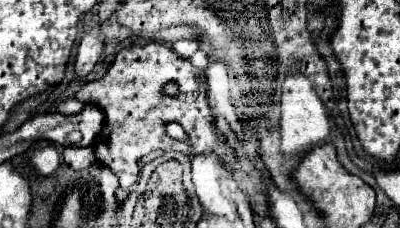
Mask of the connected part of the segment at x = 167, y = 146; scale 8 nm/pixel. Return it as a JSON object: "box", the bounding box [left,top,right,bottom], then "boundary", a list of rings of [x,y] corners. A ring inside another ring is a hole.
{"box":[76,44,228,188],"boundary":[[[144,44],[134,48],[124,48],[116,54],[108,72],[88,82],[88,88],[80,88],[76,98],[84,104],[96,104],[106,114],[106,124],[100,132],[100,140],[106,146],[104,152],[96,152],[102,164],[114,170],[120,178],[120,188],[130,188],[138,178],[138,162],[142,156],[154,150],[176,150],[180,154],[216,154],[226,160],[226,150],[222,142],[228,140],[218,128],[214,112],[208,104],[206,74],[192,66],[190,58],[178,56],[172,48],[154,48],[158,44]],[[168,82],[178,84],[176,96],[164,92]],[[178,122],[188,140],[180,142],[166,134],[164,126]]]}

